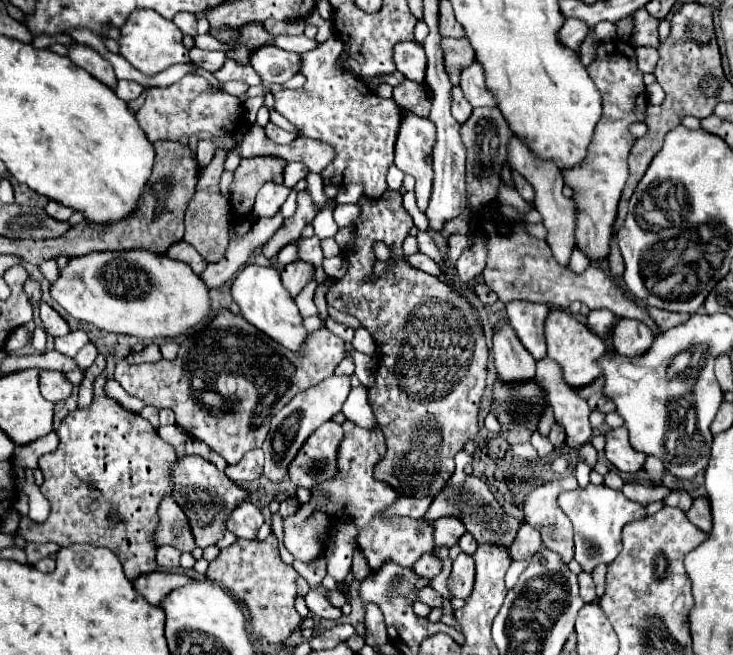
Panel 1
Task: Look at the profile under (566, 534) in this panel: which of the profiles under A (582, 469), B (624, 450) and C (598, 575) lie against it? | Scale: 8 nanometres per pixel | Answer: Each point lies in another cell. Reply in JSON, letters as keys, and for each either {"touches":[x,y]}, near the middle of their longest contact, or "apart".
{"A":{"touches":[575,477]},"B":"apart","C":"apart"}

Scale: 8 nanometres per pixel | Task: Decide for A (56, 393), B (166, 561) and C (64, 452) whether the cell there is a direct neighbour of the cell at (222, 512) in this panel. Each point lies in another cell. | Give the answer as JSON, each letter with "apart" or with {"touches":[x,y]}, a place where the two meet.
{"A":"apart","B":"apart","C":{"touches":[169,476]}}

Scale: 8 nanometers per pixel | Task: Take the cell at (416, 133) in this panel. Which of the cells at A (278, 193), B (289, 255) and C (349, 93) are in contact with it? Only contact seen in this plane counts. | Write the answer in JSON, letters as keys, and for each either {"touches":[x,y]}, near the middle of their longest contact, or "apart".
{"A":"apart","B":"apart","C":{"touches":[396,137]}}

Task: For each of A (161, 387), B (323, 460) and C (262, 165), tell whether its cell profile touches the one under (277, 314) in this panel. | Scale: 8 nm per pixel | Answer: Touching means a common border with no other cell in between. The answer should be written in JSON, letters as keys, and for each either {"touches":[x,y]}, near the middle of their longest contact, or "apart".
{"A":{"touches":[271,337]},"B":"apart","C":"apart"}

